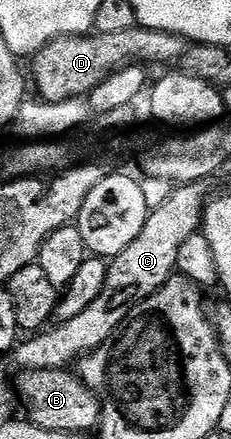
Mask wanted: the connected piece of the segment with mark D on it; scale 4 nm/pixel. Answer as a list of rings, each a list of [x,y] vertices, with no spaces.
[[[139,25],[122,29],[122,33],[66,35],[50,41],[31,56],[30,83],[36,86],[35,94],[46,101],[78,99],[87,96],[107,75],[125,65],[179,64],[189,46],[188,40],[180,35]]]

